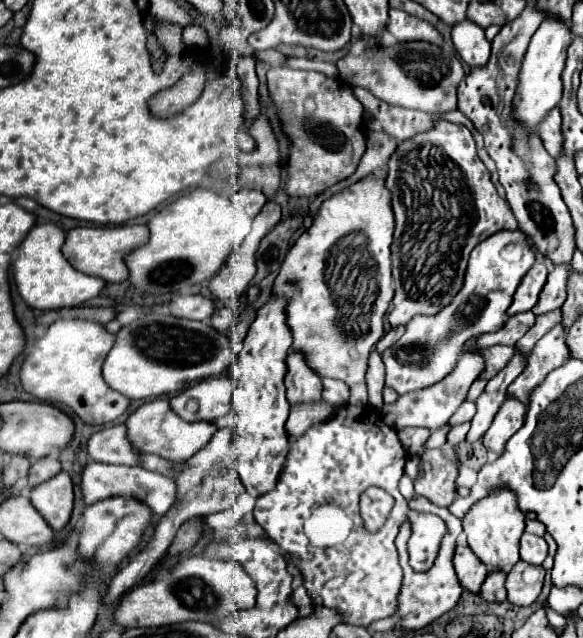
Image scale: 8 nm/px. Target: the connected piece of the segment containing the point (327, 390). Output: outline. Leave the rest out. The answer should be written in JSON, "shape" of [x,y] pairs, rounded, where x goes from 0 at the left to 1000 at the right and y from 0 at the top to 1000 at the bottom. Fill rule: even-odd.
{"shape":[[[556,592],[552,600],[552,624],[559,630],[575,638],[585,638],[595,630],[600,614],[597,605],[590,599],[583,596]]]}

